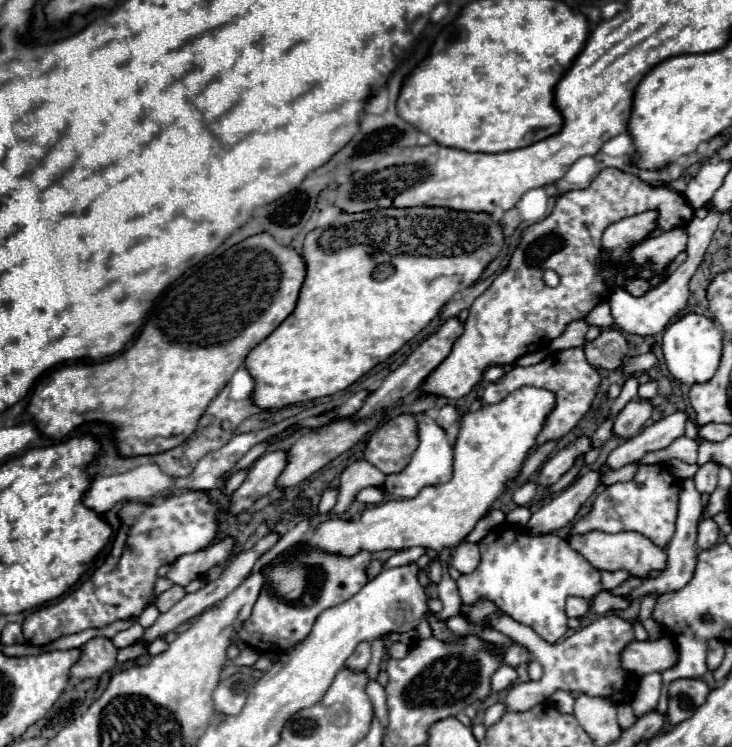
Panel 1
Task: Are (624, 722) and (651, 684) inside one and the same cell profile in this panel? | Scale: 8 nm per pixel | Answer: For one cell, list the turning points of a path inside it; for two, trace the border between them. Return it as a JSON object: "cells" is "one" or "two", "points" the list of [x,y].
{"cells":"two","points":[[630,702],[631,708],[633,709],[633,712],[635,713],[635,716],[637,718]]}

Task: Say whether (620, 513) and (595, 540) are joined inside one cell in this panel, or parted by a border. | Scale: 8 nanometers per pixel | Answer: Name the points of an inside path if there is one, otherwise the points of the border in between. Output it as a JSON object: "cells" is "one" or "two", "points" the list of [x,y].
{"cells":"two","points":[[571,534],[586,534],[591,532],[591,530],[602,530],[608,533],[638,532],[651,540],[653,544],[659,546],[659,548],[665,549]]}

